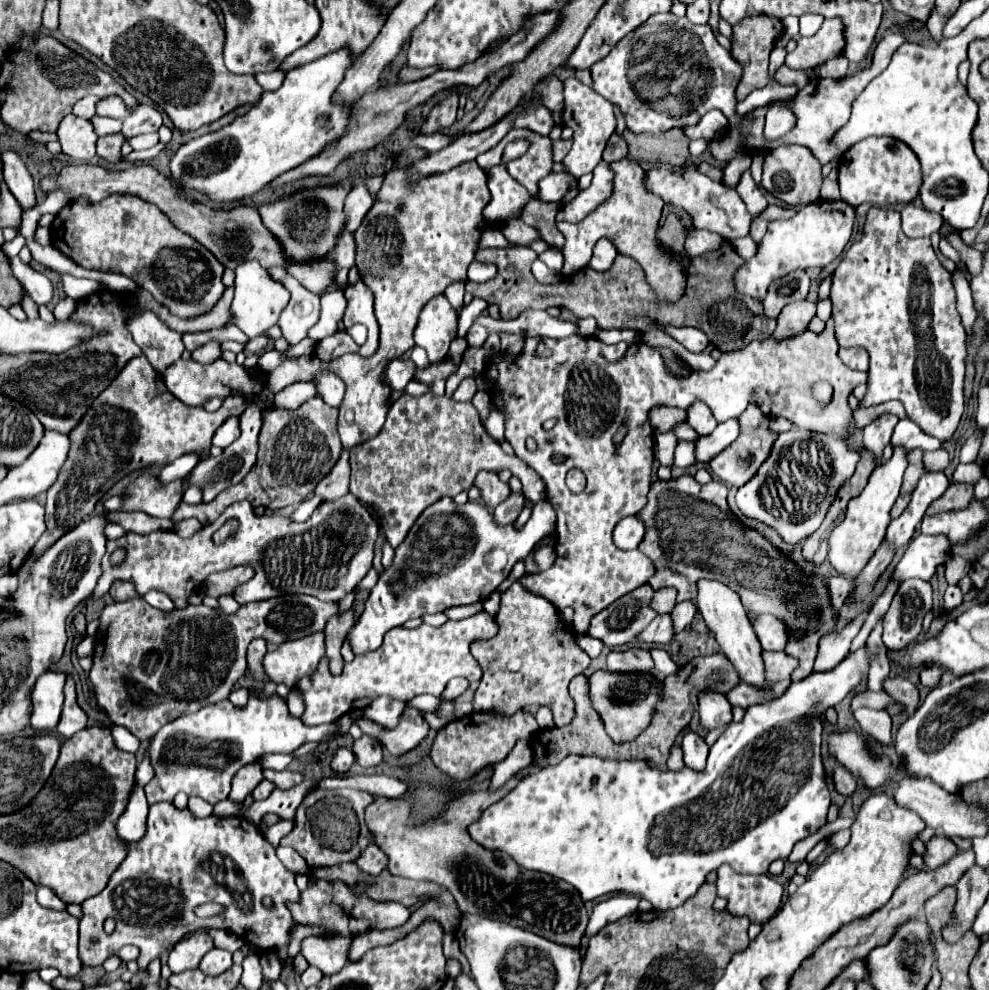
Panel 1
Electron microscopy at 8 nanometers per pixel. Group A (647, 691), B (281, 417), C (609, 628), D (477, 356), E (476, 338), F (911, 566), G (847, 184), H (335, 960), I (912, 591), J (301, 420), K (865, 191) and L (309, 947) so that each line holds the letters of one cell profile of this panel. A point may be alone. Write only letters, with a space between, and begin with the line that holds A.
A
B J
C
D
E
F
G K
H L
I

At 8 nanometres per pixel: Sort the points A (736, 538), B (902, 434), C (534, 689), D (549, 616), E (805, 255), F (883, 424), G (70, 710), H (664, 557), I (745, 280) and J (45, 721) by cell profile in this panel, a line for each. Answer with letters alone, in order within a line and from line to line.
A H
B
C D
E I
F
G
J

